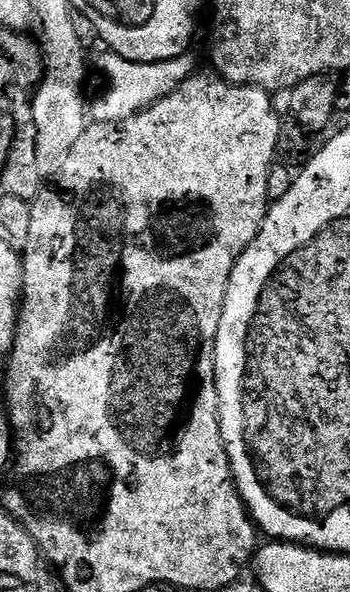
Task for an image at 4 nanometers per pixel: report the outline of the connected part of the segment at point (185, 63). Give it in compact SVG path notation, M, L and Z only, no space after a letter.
M193 53L181 54L179 58L164 60L163 62L129 62L127 58L109 56L102 62L102 70L110 81L106 94L102 94L94 103L90 102L88 114L95 122L122 122L147 110L153 102L167 98L177 86L184 84L188 79L195 77L199 69L198 62Z

